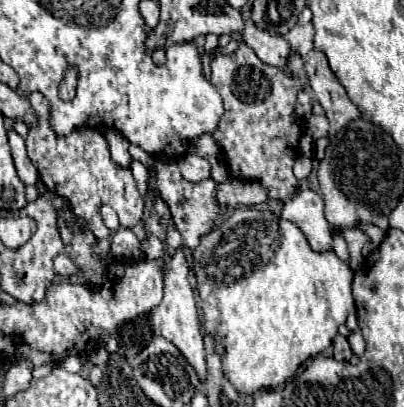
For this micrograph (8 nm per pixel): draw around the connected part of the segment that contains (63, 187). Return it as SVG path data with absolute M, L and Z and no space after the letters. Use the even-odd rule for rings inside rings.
M31 93L29 101L35 111L37 125L29 127L29 135L25 143L27 143L29 159L37 167L39 177L45 183L45 187L53 191L55 195L63 197L69 203L69 209L87 221L87 229L97 237L97 241L103 241L109 237L109 229L103 225L97 213L97 207L101 203L107 203L117 211L121 227L127 227L127 229L135 227L143 215L145 201L137 189L131 169L121 167L111 159L105 137L95 129L89 129L89 135L73 133L73 139L57 137L49 127L47 99L41 93Z

